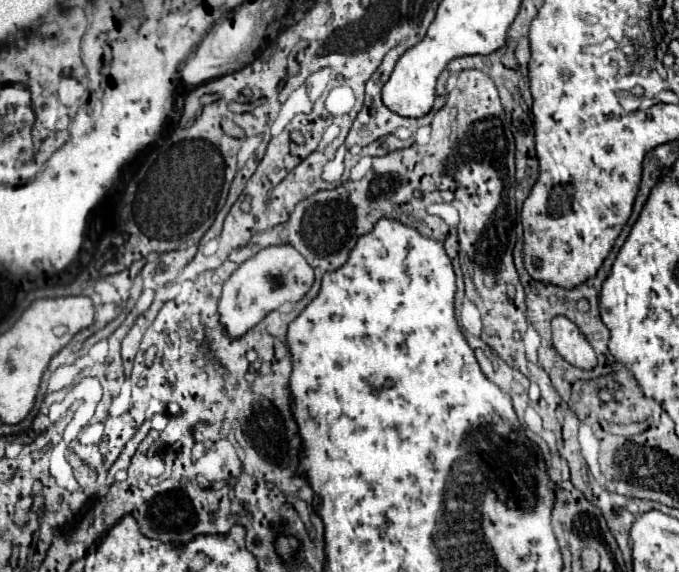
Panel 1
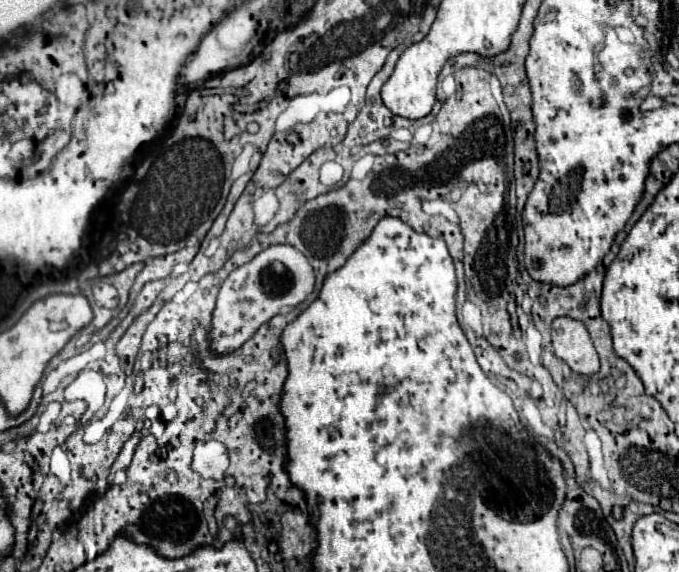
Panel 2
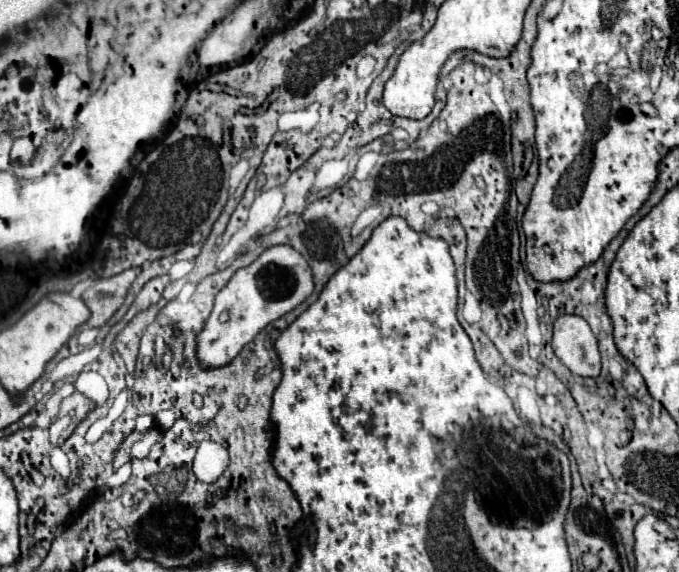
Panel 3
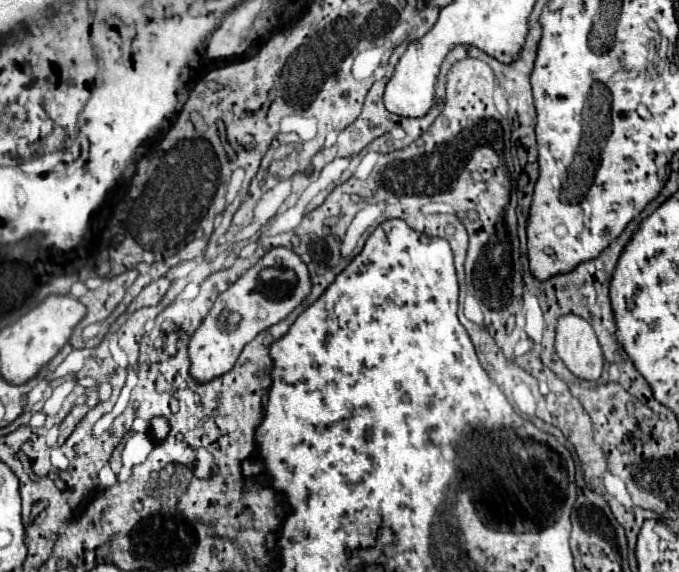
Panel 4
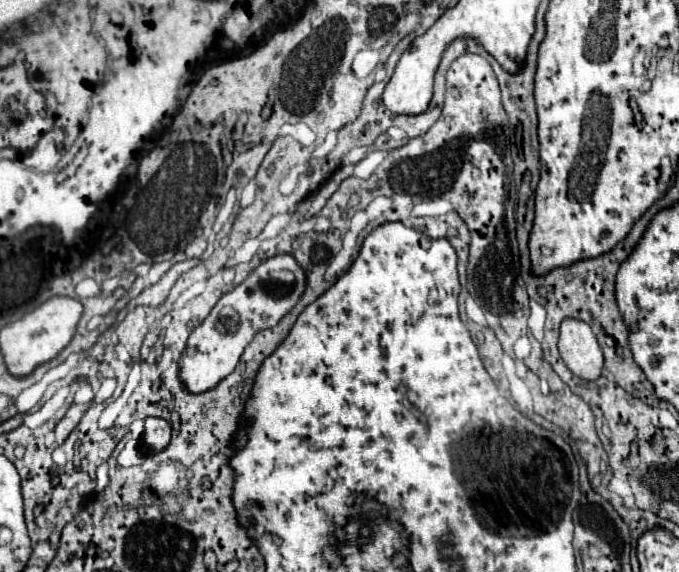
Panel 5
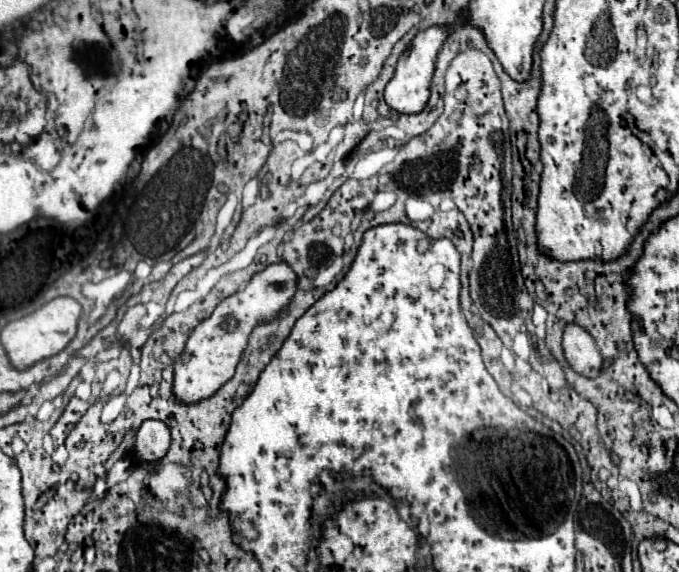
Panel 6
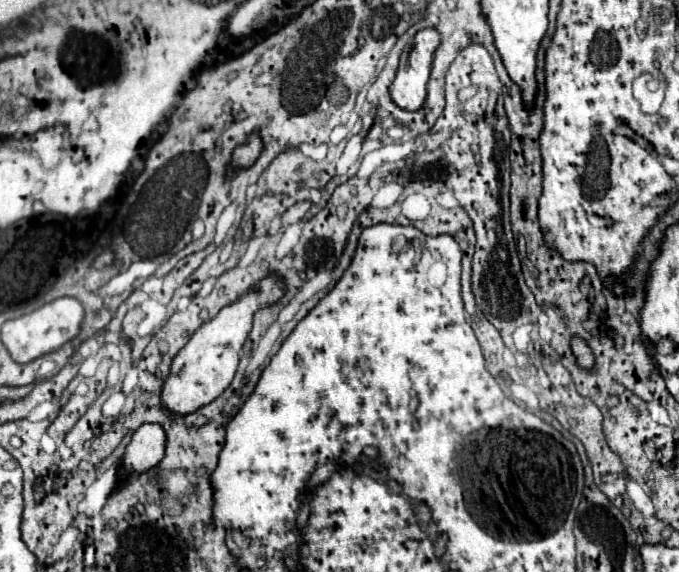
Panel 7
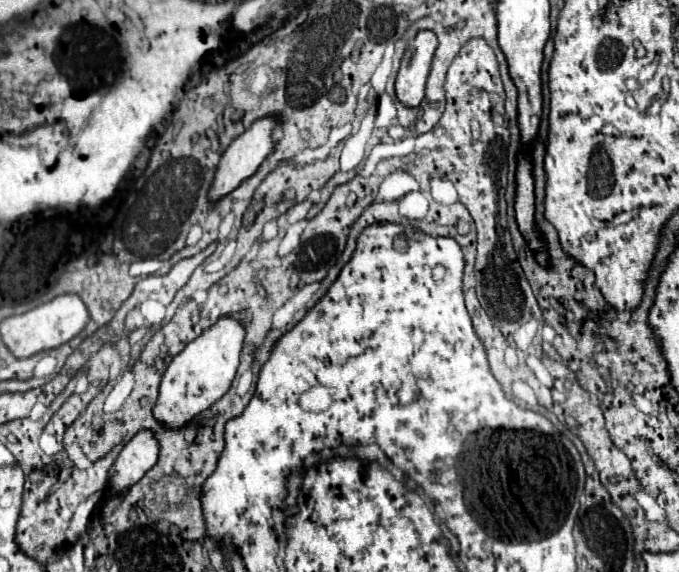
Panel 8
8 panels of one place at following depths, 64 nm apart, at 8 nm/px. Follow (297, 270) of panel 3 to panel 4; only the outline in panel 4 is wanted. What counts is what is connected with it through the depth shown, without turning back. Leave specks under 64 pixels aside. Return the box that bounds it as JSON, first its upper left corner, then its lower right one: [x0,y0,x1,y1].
[190,246,312,382]

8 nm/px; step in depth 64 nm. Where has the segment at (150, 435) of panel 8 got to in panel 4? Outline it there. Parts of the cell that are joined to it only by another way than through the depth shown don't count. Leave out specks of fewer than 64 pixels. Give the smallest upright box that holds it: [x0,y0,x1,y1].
[150,418,170,440]

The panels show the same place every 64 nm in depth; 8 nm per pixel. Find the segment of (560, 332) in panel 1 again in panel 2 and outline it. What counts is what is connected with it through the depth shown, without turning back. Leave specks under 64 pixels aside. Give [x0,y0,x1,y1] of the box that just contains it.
[552,316,600,374]

